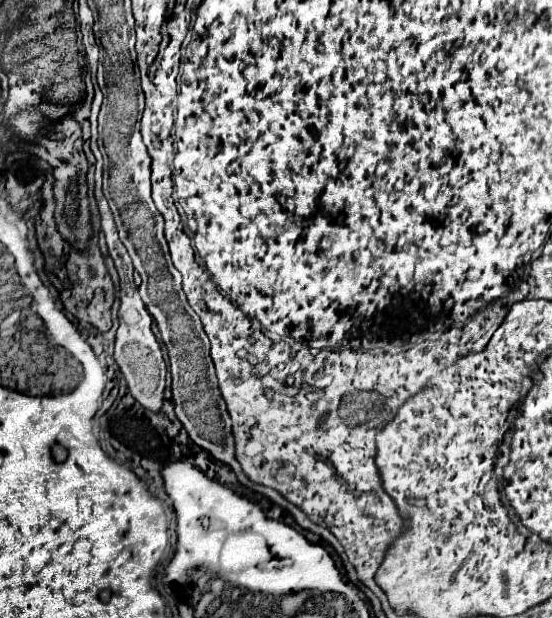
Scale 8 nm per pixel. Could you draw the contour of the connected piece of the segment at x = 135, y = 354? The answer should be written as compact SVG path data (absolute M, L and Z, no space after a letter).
M101 161L95 163L95 199L97 199L97 207L101 213L101 229L105 233L105 241L109 247L109 255L115 263L115 269L119 273L119 299L121 299L121 309L119 309L119 329L115 335L115 361L121 369L121 373L127 379L129 391L131 395L147 409L151 411L161 411L163 399L165 399L165 361L161 355L161 347L151 331L151 315L145 311L145 305L139 297L139 291L133 283L133 265L131 265L131 257L127 253L127 249L123 247L123 243L117 237L117 229L115 229L115 221L111 215L111 209L107 205L107 199L101 193Z

